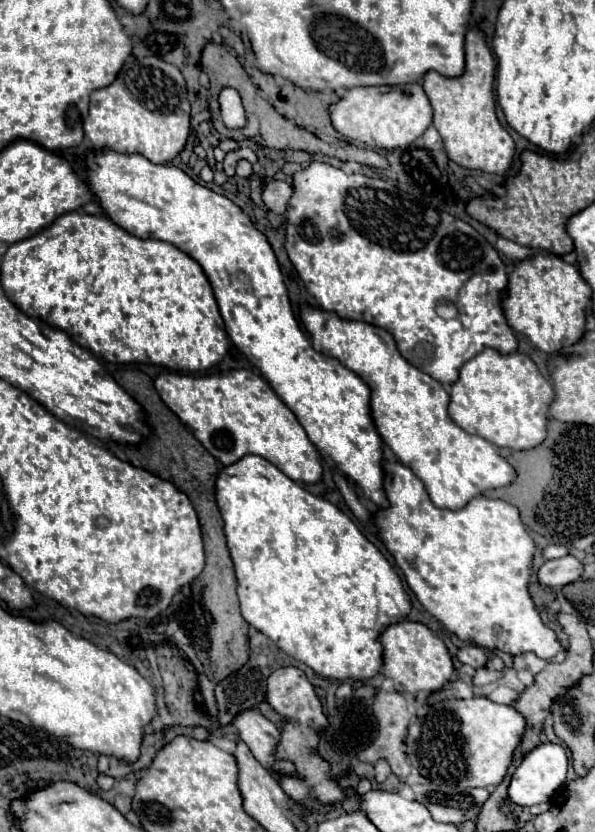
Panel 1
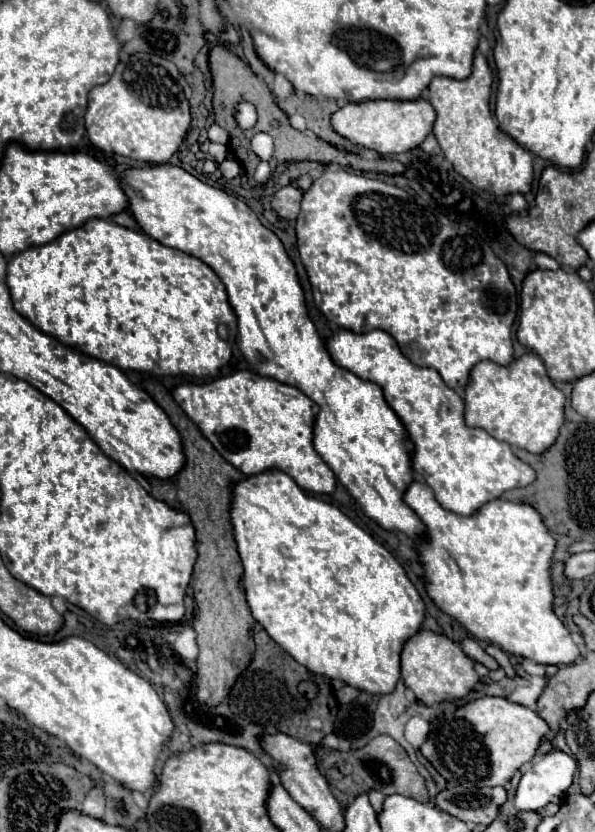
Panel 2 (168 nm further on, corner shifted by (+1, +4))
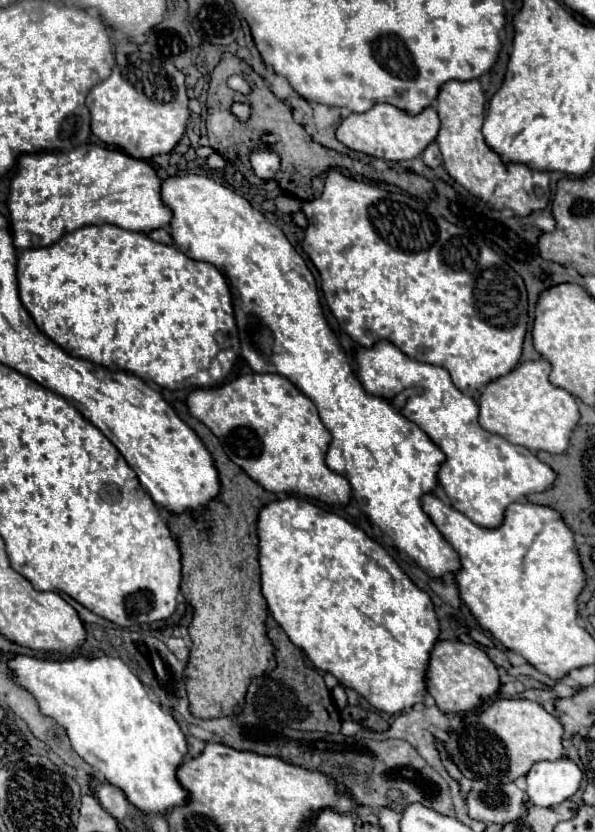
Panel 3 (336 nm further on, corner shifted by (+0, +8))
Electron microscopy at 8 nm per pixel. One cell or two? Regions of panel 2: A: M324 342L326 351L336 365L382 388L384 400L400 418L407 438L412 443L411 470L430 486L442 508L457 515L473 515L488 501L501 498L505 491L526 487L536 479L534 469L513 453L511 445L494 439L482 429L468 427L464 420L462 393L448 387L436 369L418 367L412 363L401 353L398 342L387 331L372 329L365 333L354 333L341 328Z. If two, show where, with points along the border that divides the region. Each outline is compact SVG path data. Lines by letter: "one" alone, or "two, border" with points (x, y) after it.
A: one

